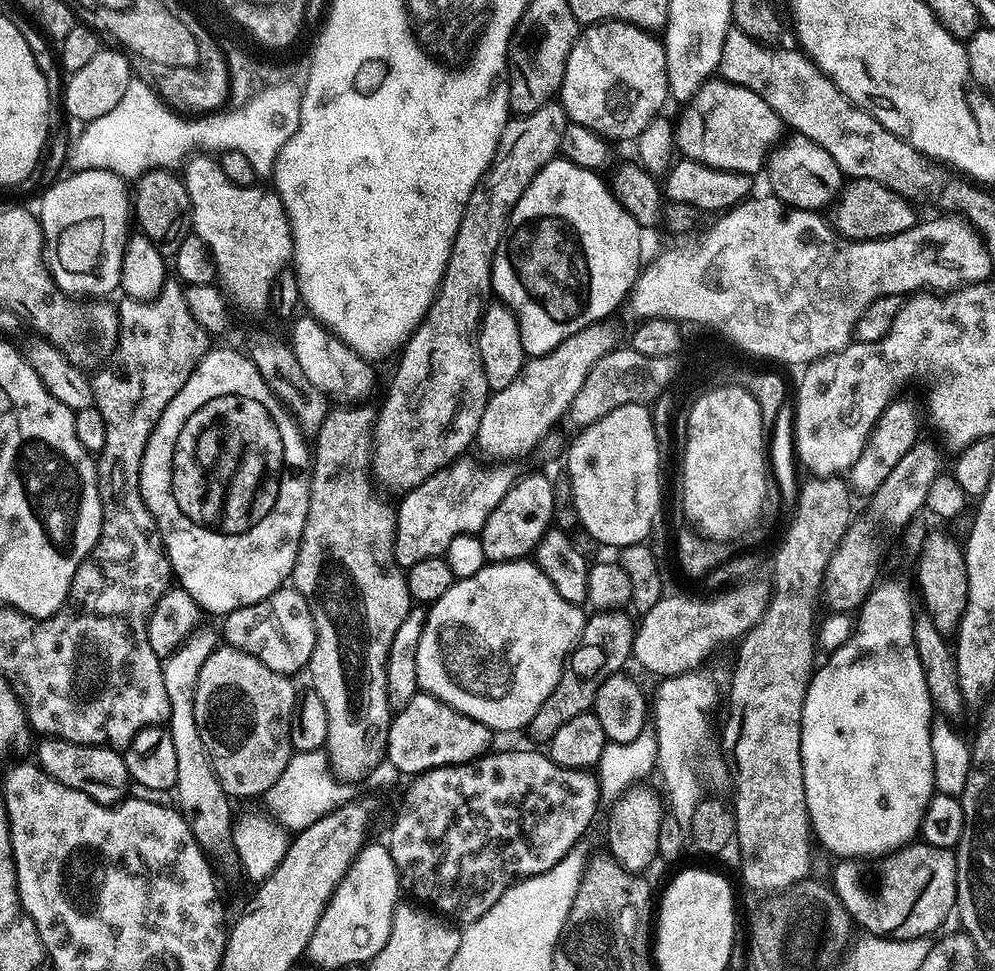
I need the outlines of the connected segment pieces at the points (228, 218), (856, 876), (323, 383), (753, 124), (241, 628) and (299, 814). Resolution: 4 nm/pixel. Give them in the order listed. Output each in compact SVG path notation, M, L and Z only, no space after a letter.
M208 154L189 155L183 168L182 179L186 194L190 194L192 207L192 232L202 238L206 246L210 246L210 254L216 263L216 274L223 291L233 301L267 301L272 283L276 281L278 274L293 263L292 222L288 219L280 196L271 187L238 186L230 182L230 178L222 174L219 159Z
M909 842L902 848L887 853L883 859L876 858L840 858L835 861L836 869L832 872L832 882L830 888L835 892L843 911L848 912L857 920L859 927L866 931L872 931L877 936L887 937L889 940L912 940L918 939L919 936L931 937L935 928L943 922L947 916L953 915L956 906L956 854L951 848L939 848L933 844L925 844L923 842Z
M300 314L291 321L290 327L290 343L294 358L298 358L298 366L302 366L306 378L310 378L310 383L318 386L325 396L336 402L356 402L363 397L360 396L363 392L371 390L372 368L368 365L371 363L331 332L321 320L311 314Z
M723 78L707 80L686 111L688 113L678 120L676 129L679 155L685 160L697 160L727 172L751 174L759 168L761 171L786 132L779 114L770 110L754 90L746 90L744 86L731 84Z
M285 586L262 598L262 602L254 602L254 606L242 606L223 617L222 624L222 636L227 647L237 648L258 658L262 666L270 666L270 670L287 677L291 677L292 672L299 668L300 671L307 669L314 650L316 631L310 606L297 588Z
M325 749L293 753L281 777L264 793L262 800L266 802L266 808L272 816L270 818L285 831L295 834L313 825L318 818L332 812L345 801L347 794L341 784L344 785L332 771Z

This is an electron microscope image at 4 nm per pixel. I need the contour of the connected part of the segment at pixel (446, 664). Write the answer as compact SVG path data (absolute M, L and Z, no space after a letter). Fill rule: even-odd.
M531 559L489 562L484 565L482 570L478 570L478 574L474 574L470 578L455 580L450 586L450 590L446 590L446 594L442 594L442 598L435 600L427 609L422 634L418 638L418 654L416 655L419 691L428 692L434 698L446 702L446 706L454 706L454 710L474 718L474 722L482 722L486 727L491 728L493 733L519 733L519 728L520 731L527 729L534 714L538 714L538 706L542 706L542 702L546 702L546 698L550 698L550 690L554 690L554 686L558 686L558 678L562 678L564 665L568 663L568 655L572 653L576 643L580 640L585 619L585 609L566 602L566 598L562 598L562 594L558 594L558 590L554 590L550 578L546 578L546 574L542 574L542 570Z

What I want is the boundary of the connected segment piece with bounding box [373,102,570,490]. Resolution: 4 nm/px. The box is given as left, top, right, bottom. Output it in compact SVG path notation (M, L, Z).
M549 102L538 106L538 110L533 112L513 115L502 130L492 165L470 194L470 202L466 202L458 234L452 239L450 258L446 262L440 289L436 291L428 313L403 345L404 354L392 378L392 385L388 388L388 397L384 400L384 406L379 407L374 433L373 467L381 485L389 484L399 490L416 488L438 470L448 467L453 460L461 459L468 447L473 447L478 422L482 418L482 410L486 410L490 395L486 370L482 370L482 354L478 350L478 334L484 309L494 296L492 256L498 250L510 214L518 198L522 198L526 186L530 186L542 166L557 159L560 138L569 122L564 107L559 102Z

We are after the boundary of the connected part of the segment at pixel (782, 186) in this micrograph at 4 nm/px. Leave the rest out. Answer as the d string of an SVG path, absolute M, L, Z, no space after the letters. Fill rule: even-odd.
M792 134L787 137L787 140L766 164L768 184L772 187L769 188L771 195L792 208L801 208L807 212L820 212L824 207L827 209L835 205L846 183L846 177L840 171L838 162L834 162L834 158L830 158L830 154L822 150L822 146L810 142L810 138Z

